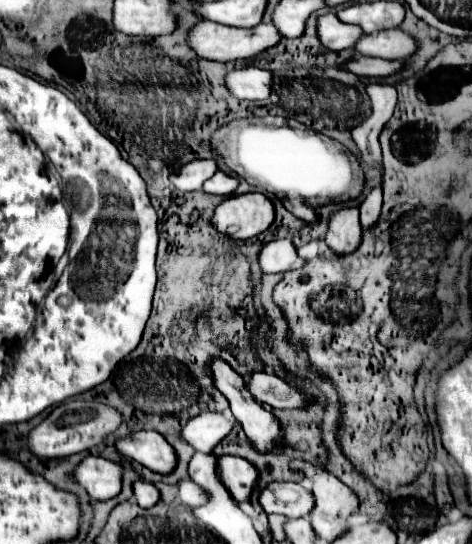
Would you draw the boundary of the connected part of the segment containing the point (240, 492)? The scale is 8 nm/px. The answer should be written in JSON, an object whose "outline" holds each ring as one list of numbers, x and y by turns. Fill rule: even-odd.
{"outline":[[230,455,220,457,216,461,216,467,220,467,218,479,222,485,226,485,228,493,236,501,248,501,250,491,258,479,256,467,242,457,230,457]]}

